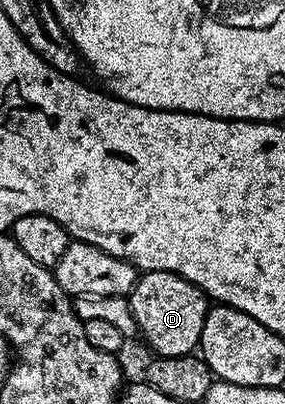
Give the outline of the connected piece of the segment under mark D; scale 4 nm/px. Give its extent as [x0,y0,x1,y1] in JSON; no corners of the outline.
[128,269,212,357]

